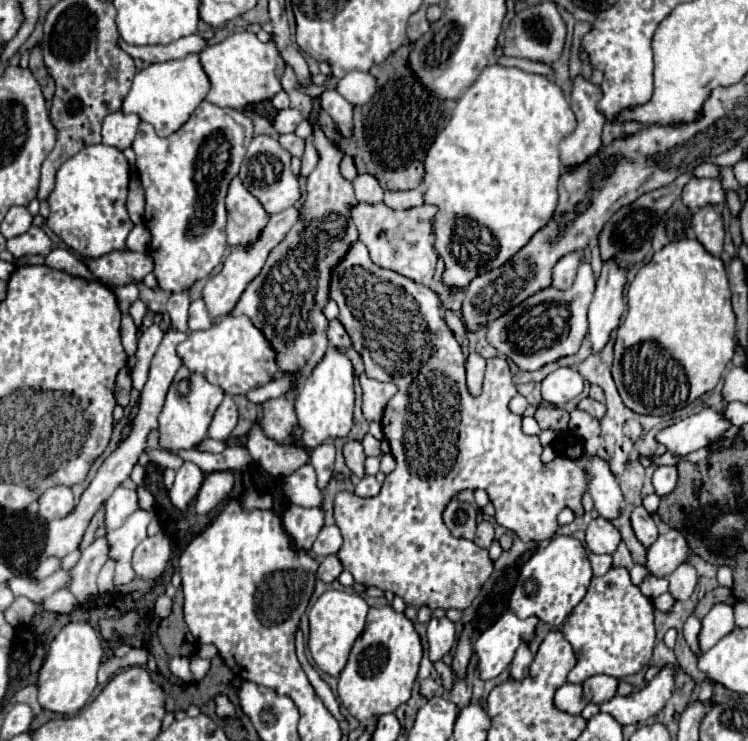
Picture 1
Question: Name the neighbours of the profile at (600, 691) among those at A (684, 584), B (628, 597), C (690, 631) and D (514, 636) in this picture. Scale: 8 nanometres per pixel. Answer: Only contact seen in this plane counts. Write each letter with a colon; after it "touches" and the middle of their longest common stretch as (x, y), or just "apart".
A: apart
B: touches (603, 674)
C: apart
D: apart

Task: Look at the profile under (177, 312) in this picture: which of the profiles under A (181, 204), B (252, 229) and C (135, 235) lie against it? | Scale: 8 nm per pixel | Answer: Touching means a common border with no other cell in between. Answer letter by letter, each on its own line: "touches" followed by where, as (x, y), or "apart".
A: touches (179, 292)
B: apart
C: apart

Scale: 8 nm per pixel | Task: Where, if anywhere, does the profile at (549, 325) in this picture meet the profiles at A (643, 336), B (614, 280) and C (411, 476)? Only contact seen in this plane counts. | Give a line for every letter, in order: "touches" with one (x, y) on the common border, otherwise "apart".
A: apart
B: touches (587, 311)
C: touches (504, 357)

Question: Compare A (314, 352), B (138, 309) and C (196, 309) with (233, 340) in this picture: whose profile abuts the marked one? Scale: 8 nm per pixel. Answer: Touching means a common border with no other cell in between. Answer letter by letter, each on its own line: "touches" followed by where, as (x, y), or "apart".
A: touches (263, 336)
B: apart
C: touches (203, 329)

